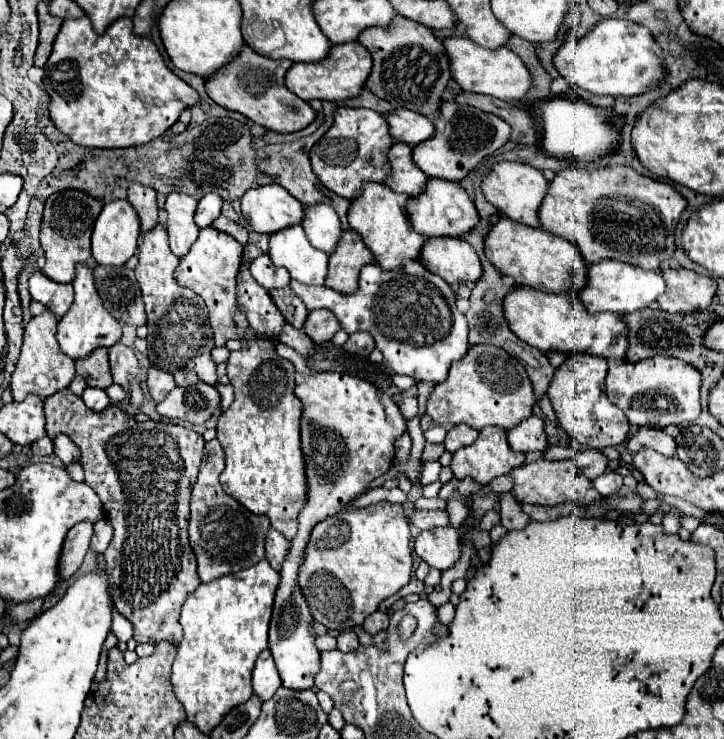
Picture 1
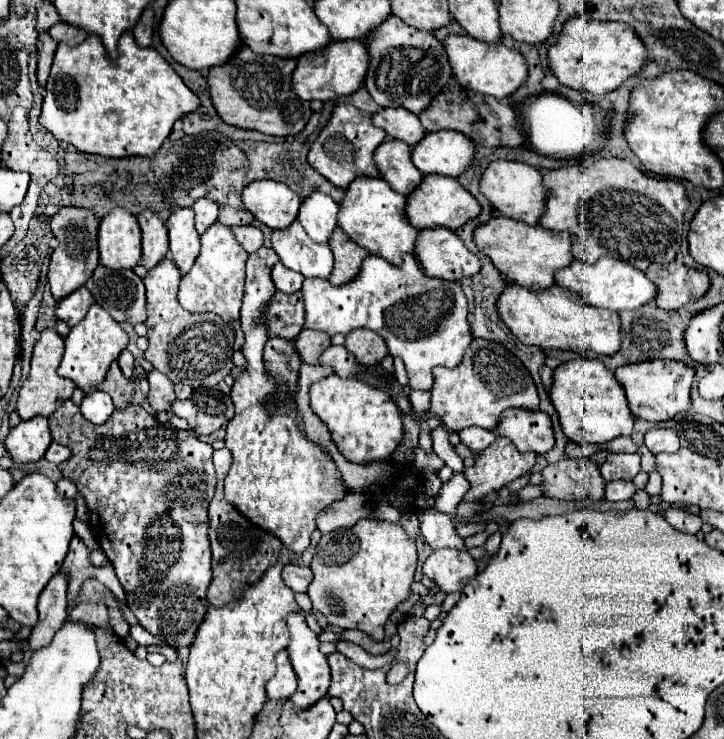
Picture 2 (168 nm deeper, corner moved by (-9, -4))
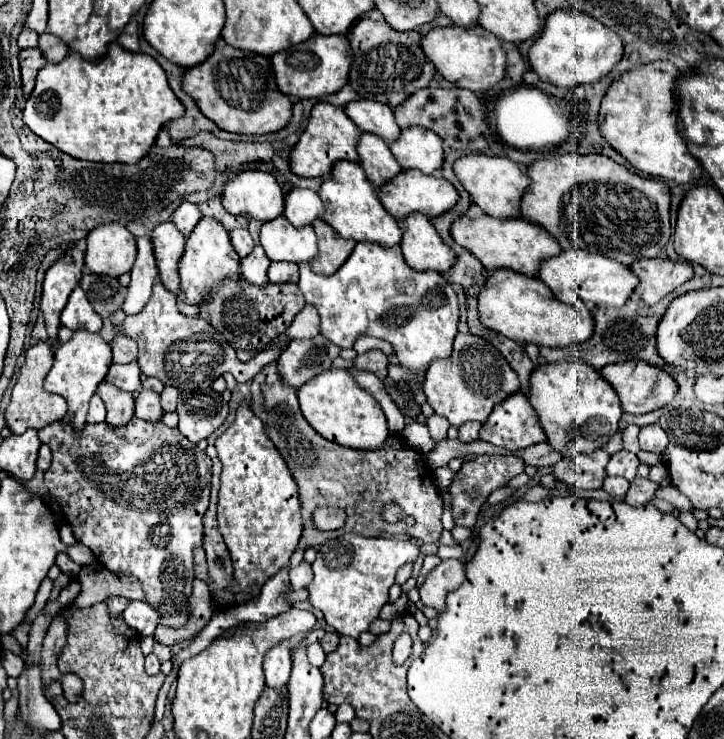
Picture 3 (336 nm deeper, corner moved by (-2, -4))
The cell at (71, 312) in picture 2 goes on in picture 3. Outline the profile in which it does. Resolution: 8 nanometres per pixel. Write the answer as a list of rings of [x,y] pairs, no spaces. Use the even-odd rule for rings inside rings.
[[[75,287],[69,295],[69,301],[61,313],[61,325],[75,331],[75,329],[87,329],[87,331],[101,331],[103,319],[93,311],[89,305],[85,293],[81,287]]]

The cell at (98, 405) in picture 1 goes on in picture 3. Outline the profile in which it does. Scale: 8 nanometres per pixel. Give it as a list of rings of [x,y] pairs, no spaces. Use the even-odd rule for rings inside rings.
[[[93,395],[91,399],[91,407],[89,407],[89,415],[87,415],[87,423],[103,423],[105,421],[105,405],[101,399],[97,399]]]

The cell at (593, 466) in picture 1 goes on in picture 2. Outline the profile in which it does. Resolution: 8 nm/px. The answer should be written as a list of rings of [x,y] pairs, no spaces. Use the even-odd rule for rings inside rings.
[[[614,453],[600,465],[600,473],[606,481],[632,481],[640,473],[640,457],[638,453]]]

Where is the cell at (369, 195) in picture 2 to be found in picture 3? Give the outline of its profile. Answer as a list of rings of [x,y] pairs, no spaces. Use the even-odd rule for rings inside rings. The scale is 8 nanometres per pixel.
[[[339,161],[337,169],[323,181],[319,197],[325,203],[325,223],[329,223],[341,237],[353,239],[357,243],[371,241],[381,247],[393,247],[401,243],[401,229],[397,219],[391,217],[379,201],[379,195],[359,163]]]

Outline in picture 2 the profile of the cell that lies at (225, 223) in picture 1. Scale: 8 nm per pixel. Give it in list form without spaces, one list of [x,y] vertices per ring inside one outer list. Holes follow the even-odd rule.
[[[244,225],[244,227],[232,227],[232,233],[236,237],[236,241],[248,251],[248,253],[254,253],[256,249],[262,247],[262,241],[264,241],[264,235],[258,227],[252,227],[252,225]]]

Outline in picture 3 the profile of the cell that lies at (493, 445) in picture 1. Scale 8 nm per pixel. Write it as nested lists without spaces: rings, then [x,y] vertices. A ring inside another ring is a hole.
[[[479,455],[471,461],[465,461],[463,467],[459,469],[459,479],[463,479],[463,491],[461,495],[451,495],[453,497],[453,507],[451,507],[451,513],[453,513],[453,519],[457,525],[465,525],[465,527],[471,527],[475,525],[477,521],[477,513],[481,509],[481,505],[487,501],[487,497],[507,485],[507,481],[519,473],[523,473],[525,469],[525,463],[521,457],[517,455]]]

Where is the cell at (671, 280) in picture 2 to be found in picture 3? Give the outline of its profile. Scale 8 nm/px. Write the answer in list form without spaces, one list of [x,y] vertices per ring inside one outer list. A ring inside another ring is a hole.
[[[641,259],[629,267],[639,277],[637,295],[647,303],[655,305],[667,297],[673,289],[693,277],[693,267],[685,261],[671,259]]]

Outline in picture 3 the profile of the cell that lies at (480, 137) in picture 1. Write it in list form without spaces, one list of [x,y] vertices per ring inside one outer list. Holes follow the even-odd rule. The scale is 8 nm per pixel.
[[[403,129],[401,131],[401,137],[389,145],[397,163],[403,167],[403,169],[419,169],[423,171],[425,175],[437,175],[443,167],[443,161],[445,161],[445,151],[443,151],[443,141],[441,137],[437,137],[437,133],[429,131],[429,129]]]

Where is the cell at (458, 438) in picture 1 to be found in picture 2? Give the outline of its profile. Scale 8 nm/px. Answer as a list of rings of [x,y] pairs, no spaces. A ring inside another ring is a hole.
[[[468,427],[468,429],[460,431],[460,439],[462,439],[462,443],[468,449],[472,449],[474,453],[480,453],[480,451],[484,451],[496,439],[496,435],[492,431],[488,431],[488,429]]]

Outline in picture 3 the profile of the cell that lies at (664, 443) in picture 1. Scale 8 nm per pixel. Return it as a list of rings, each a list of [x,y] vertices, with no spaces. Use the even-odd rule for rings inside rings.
[[[647,425],[639,433],[639,445],[643,451],[653,451],[653,453],[663,453],[669,443],[667,433],[661,429],[661,425]]]

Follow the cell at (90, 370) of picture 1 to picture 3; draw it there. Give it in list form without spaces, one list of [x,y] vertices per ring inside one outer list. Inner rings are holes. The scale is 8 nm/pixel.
[[[107,379],[99,383],[97,387],[97,395],[103,399],[105,407],[107,407],[107,423],[113,427],[125,425],[131,421],[131,417],[135,415],[135,403],[133,403],[133,395],[125,393],[117,387],[113,387],[113,383],[109,383]]]

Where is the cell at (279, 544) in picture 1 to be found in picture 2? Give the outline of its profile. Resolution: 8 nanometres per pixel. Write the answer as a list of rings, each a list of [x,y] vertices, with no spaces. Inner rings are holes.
[[[284,565],[282,569],[282,579],[294,593],[306,593],[312,577],[310,569],[300,569],[296,565]]]

